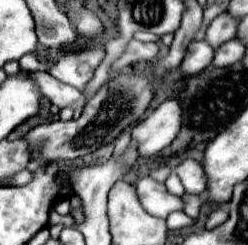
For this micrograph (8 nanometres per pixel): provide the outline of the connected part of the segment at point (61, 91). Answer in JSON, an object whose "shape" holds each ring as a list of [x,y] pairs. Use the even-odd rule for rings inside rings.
{"shape":[[[35,71],[31,75],[31,79],[35,81],[35,85],[39,87],[39,91],[57,107],[67,107],[73,105],[75,107],[75,117],[81,113],[83,105],[85,105],[85,97],[81,95],[79,89],[57,81],[53,75],[49,75],[47,71]]]}

